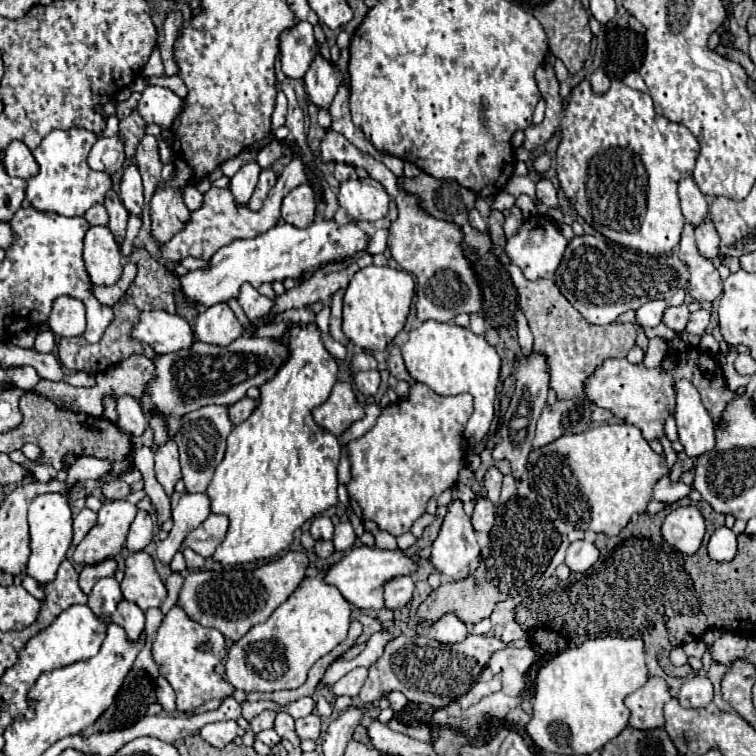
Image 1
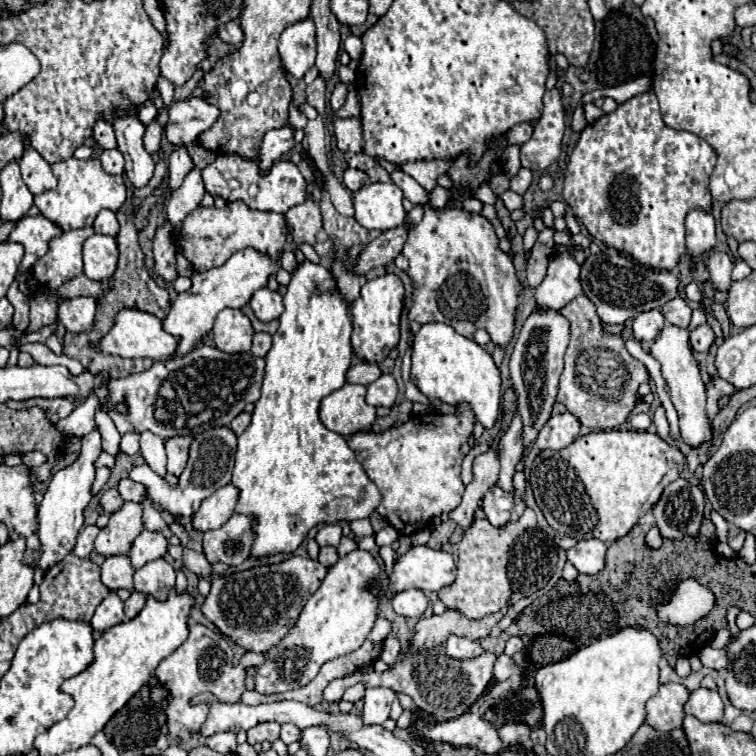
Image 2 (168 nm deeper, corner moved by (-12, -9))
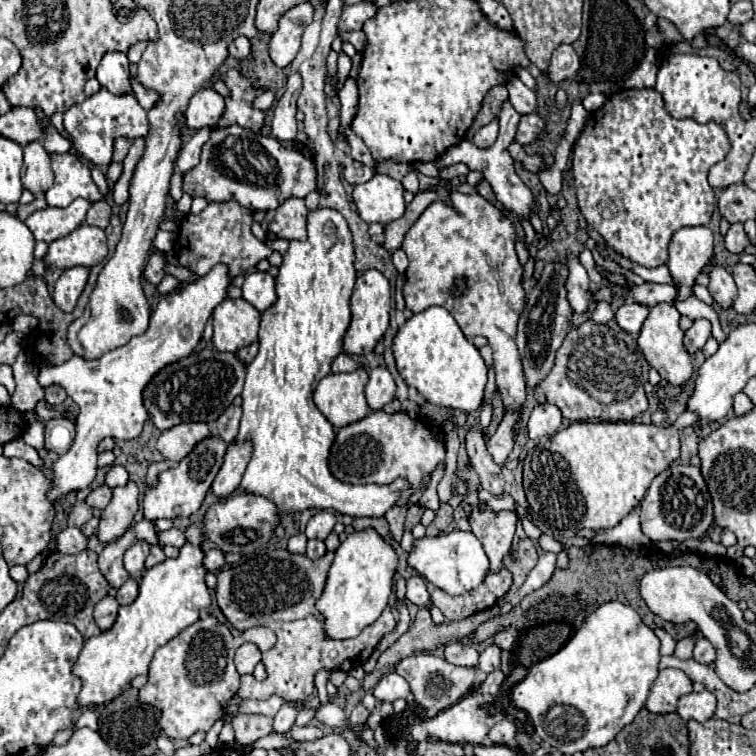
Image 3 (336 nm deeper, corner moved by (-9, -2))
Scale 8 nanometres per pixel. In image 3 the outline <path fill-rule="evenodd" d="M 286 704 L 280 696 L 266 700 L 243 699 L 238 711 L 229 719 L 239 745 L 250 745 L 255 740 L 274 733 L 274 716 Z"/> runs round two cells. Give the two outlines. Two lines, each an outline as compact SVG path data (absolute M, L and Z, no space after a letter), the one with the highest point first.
M275 695L270 696L266 700L243 699L237 712L248 715L274 717L283 704L286 704L286 701L280 696Z
M236 712L229 719L231 727L239 745L250 745L255 740L274 733L274 717L262 715L248 715Z

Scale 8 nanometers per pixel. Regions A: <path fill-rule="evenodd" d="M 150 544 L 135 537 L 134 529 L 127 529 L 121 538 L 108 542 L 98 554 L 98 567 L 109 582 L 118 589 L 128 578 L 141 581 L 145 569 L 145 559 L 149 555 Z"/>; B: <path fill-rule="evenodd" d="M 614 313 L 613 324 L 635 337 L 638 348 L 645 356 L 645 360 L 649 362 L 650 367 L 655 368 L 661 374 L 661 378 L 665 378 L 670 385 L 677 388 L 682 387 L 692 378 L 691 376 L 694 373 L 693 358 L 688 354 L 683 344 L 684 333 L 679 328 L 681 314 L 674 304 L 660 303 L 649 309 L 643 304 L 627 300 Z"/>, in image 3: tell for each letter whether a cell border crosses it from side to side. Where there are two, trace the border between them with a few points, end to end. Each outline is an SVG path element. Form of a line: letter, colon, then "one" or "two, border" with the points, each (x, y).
A: two, border (136, 539), (124, 552), (122, 559), (122, 565), (130, 577)
B: two, border (650, 309), (641, 324), (635, 338)

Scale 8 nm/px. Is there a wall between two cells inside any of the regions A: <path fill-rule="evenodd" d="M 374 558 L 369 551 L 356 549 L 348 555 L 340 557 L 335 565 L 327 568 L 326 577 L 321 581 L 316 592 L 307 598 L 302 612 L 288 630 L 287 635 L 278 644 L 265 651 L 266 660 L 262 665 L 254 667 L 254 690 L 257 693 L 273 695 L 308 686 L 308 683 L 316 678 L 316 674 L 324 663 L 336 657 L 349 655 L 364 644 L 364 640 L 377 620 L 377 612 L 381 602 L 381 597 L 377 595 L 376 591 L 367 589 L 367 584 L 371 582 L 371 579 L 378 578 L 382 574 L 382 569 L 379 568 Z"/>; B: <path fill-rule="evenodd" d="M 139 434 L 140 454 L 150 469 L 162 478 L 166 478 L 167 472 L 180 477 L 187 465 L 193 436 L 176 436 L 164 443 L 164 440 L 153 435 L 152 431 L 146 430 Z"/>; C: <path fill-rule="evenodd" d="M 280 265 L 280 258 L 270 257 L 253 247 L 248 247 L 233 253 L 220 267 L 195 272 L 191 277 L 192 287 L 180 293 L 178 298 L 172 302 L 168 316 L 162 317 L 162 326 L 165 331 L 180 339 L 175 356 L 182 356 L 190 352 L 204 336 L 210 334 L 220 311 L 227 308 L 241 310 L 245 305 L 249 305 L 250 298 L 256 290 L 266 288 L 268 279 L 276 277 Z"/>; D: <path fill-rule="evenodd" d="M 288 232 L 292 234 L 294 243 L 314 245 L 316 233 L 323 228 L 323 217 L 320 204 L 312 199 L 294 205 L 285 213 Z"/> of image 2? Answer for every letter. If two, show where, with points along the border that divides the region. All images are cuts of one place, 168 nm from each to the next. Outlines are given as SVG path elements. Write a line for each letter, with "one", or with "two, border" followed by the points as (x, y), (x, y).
A: one
B: two, border (165, 443), (164, 452), (166, 455), (167, 471)
C: one
D: one

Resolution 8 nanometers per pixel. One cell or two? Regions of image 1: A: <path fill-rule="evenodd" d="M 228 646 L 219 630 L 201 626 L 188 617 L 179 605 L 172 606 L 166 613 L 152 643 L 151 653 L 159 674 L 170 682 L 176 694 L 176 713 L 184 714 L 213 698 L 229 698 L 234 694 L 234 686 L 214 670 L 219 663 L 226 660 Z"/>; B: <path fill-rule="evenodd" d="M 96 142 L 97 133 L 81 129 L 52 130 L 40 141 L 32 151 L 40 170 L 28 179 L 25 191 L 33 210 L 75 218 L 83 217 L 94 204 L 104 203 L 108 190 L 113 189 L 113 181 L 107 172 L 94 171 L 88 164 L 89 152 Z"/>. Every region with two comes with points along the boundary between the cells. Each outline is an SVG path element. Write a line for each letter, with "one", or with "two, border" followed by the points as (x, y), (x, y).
A: one
B: one

